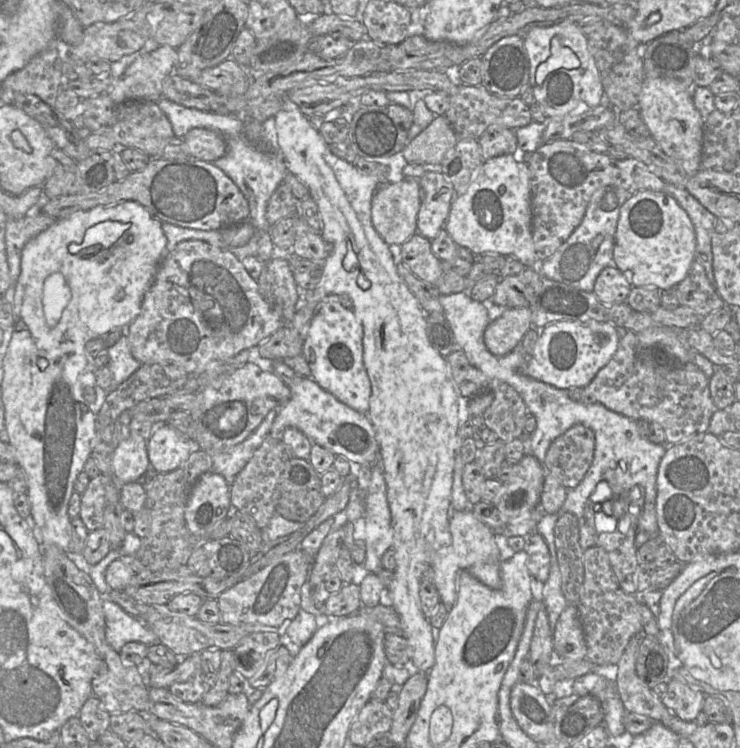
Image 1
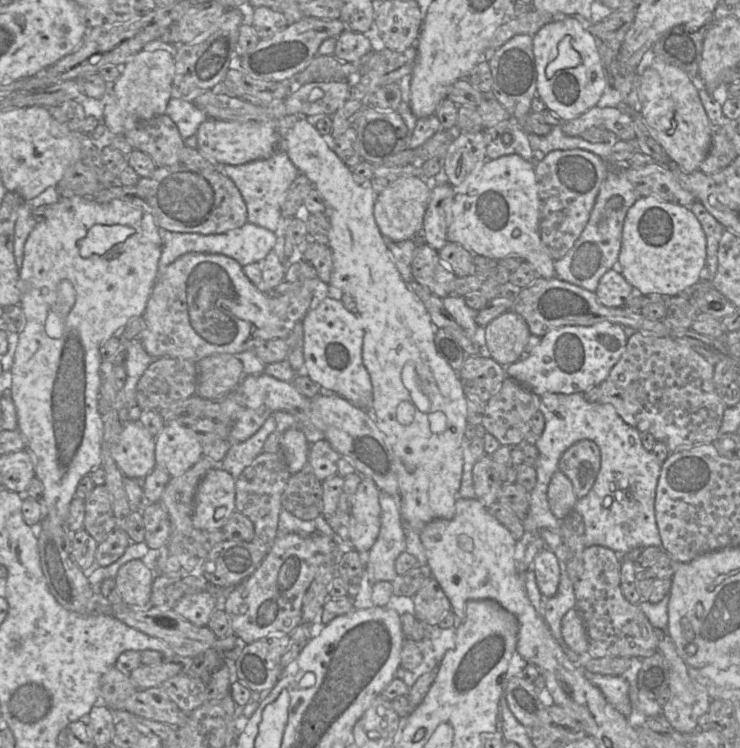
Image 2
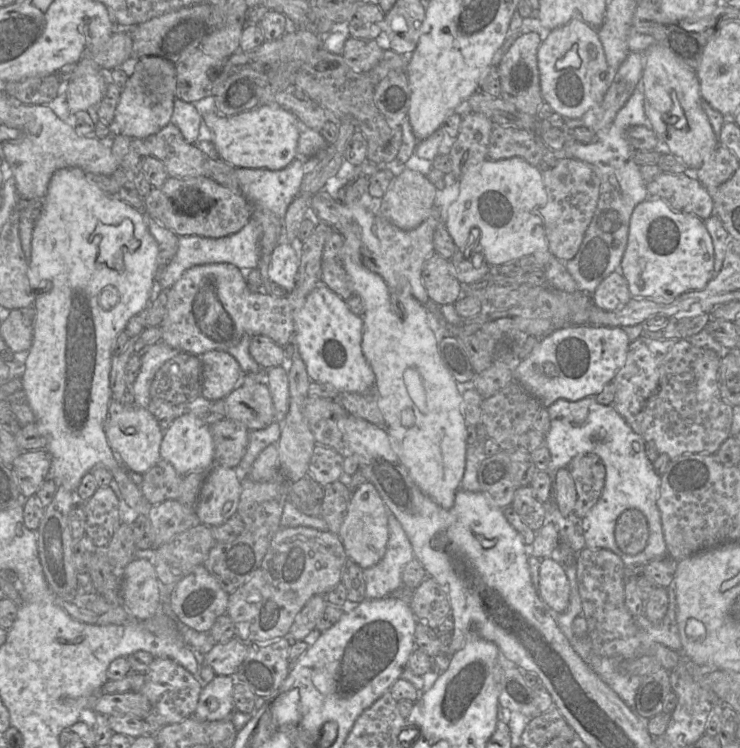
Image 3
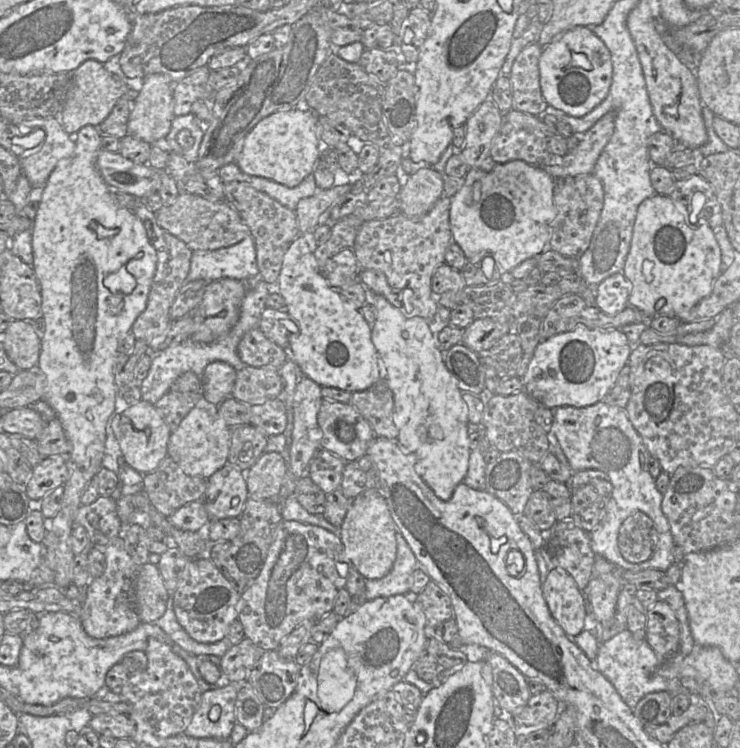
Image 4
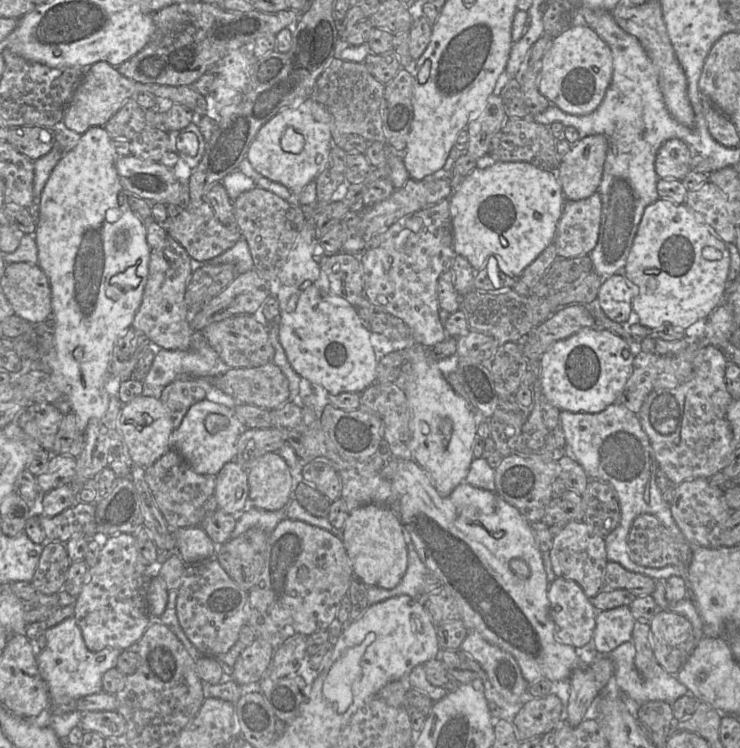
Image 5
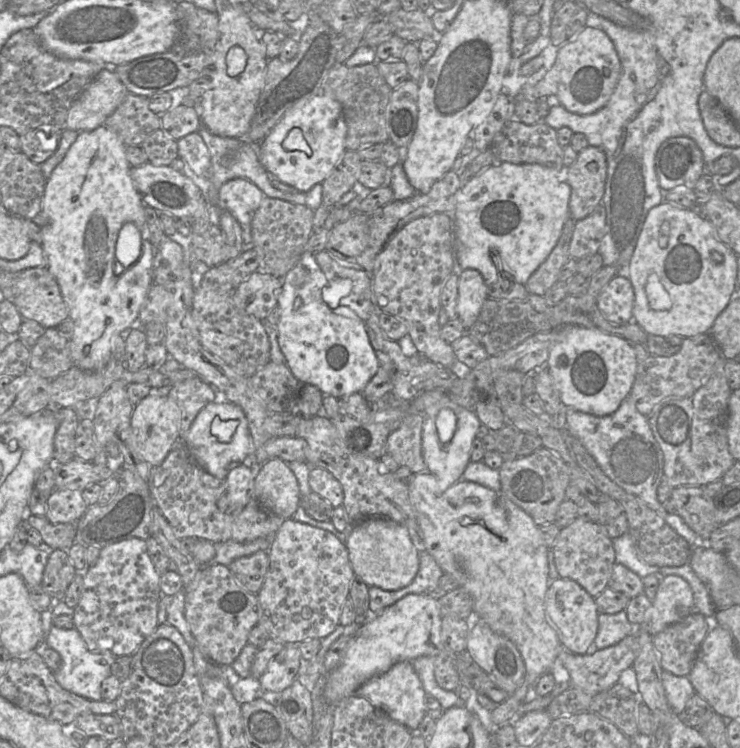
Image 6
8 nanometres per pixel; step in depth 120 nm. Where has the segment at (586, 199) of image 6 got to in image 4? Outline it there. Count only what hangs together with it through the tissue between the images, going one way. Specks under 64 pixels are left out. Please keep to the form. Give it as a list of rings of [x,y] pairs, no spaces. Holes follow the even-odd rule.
[[[615,112],[602,116],[588,131],[583,133],[583,140],[570,149],[562,158],[562,163],[543,166],[553,179],[564,179],[582,174],[593,174],[596,161],[608,143],[614,128]]]

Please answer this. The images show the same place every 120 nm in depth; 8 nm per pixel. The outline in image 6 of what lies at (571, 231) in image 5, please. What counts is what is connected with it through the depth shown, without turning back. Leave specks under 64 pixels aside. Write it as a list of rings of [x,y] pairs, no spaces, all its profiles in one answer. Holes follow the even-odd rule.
[[[600,203],[588,216],[575,221],[569,246],[571,258],[576,260],[598,252],[605,233],[606,213]]]

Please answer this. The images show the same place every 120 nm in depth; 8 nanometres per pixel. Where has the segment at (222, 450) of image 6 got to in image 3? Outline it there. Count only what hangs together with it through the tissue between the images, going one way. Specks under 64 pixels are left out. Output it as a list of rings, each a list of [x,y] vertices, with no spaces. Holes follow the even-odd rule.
[[[183,413],[164,430],[160,456],[180,475],[208,472],[215,466],[210,425],[190,413]]]

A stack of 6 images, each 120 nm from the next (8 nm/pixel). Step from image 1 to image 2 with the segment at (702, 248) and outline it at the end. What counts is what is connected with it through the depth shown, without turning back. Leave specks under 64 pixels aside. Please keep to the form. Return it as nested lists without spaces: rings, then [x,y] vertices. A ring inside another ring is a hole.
[[[695,201],[688,207],[700,222],[706,236],[706,262],[704,276],[713,278],[718,266],[718,245],[724,232],[724,227],[699,202]]]

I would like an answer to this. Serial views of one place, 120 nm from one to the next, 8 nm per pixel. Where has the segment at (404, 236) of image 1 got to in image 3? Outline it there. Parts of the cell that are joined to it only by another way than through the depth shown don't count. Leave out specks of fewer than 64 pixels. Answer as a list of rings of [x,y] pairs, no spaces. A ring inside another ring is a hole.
[[[404,169],[379,201],[378,213],[401,230],[413,230],[435,211],[436,193],[425,175]]]

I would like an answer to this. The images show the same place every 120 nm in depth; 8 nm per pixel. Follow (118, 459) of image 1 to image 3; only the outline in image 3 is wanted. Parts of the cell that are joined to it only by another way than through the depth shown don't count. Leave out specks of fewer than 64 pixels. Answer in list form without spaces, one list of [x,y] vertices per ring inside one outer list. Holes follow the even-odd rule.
[[[111,400],[105,422],[105,434],[112,451],[117,453],[124,464],[136,473],[145,474],[161,460],[160,445],[164,430],[146,408],[127,406]]]

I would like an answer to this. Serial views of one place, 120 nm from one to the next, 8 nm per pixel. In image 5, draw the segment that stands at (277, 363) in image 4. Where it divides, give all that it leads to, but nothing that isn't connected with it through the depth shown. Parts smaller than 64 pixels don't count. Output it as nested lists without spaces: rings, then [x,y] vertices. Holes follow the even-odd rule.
[[[239,315],[223,319],[209,324],[201,332],[229,368],[254,368],[273,362],[274,348],[269,339],[268,325],[259,316]]]

